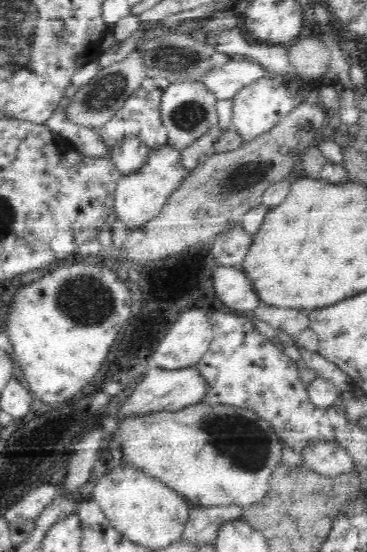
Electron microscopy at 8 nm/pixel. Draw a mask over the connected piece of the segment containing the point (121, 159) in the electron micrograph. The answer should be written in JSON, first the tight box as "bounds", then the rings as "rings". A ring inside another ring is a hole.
{"bounds":[109,135,150,176],"rings":[[[137,135],[122,137],[120,145],[114,145],[109,151],[112,162],[118,168],[121,176],[128,175],[128,173],[138,173],[142,170],[150,153],[150,149],[139,140]]]}

